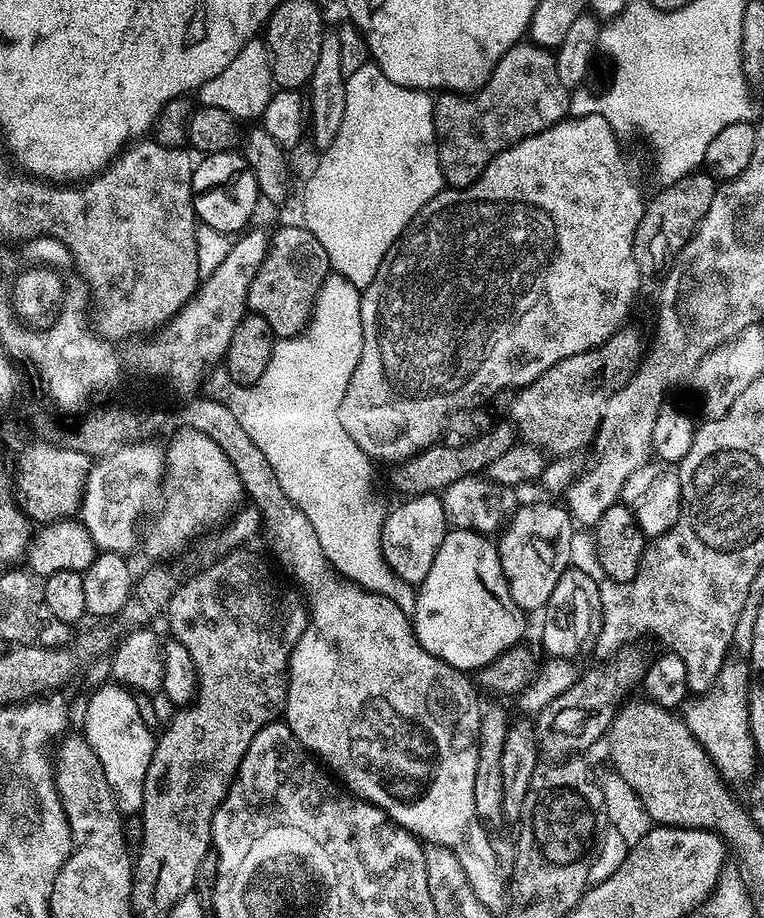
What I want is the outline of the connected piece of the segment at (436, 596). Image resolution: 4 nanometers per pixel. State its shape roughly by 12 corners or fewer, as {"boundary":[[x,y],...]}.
{"boundary":[[448,530],[418,585],[418,642],[479,670],[524,636],[487,535]]}

